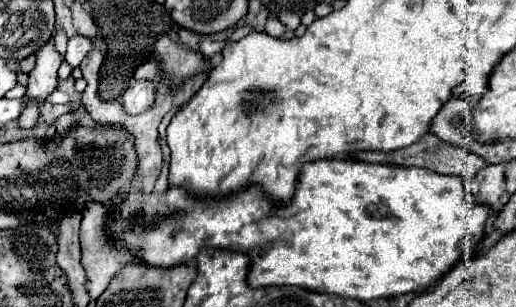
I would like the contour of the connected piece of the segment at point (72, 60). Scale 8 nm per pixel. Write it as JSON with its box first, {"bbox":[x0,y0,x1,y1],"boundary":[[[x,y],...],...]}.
{"bbox":[65,35,93,67],"boundary":[[[81,35],[71,37],[69,43],[67,43],[67,53],[65,53],[67,65],[69,65],[69,67],[77,67],[91,47],[93,47],[93,45],[91,45],[89,39],[85,39],[85,37],[81,37]]]}

